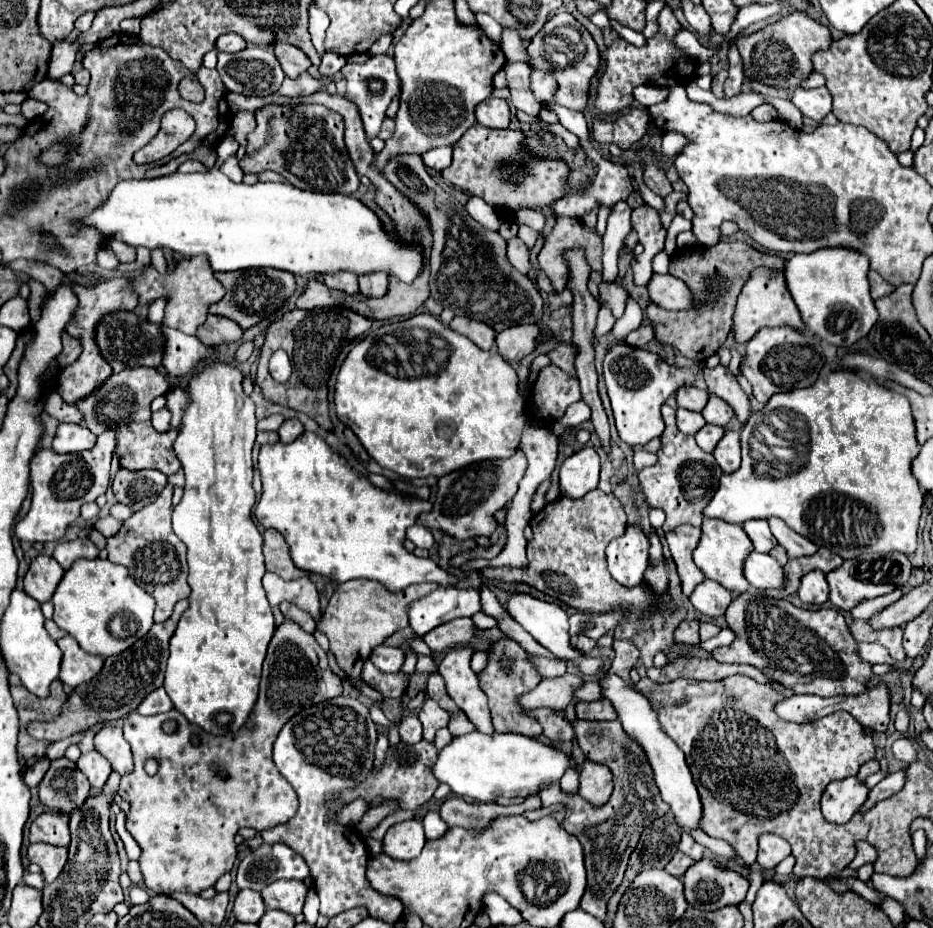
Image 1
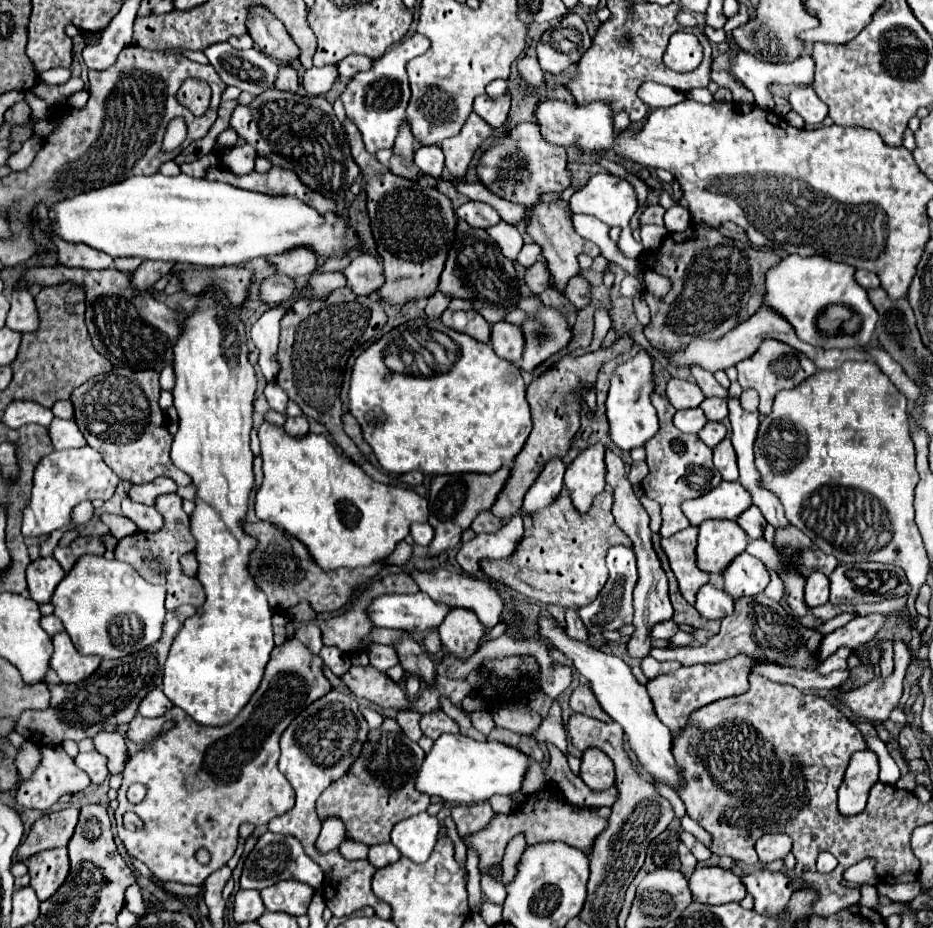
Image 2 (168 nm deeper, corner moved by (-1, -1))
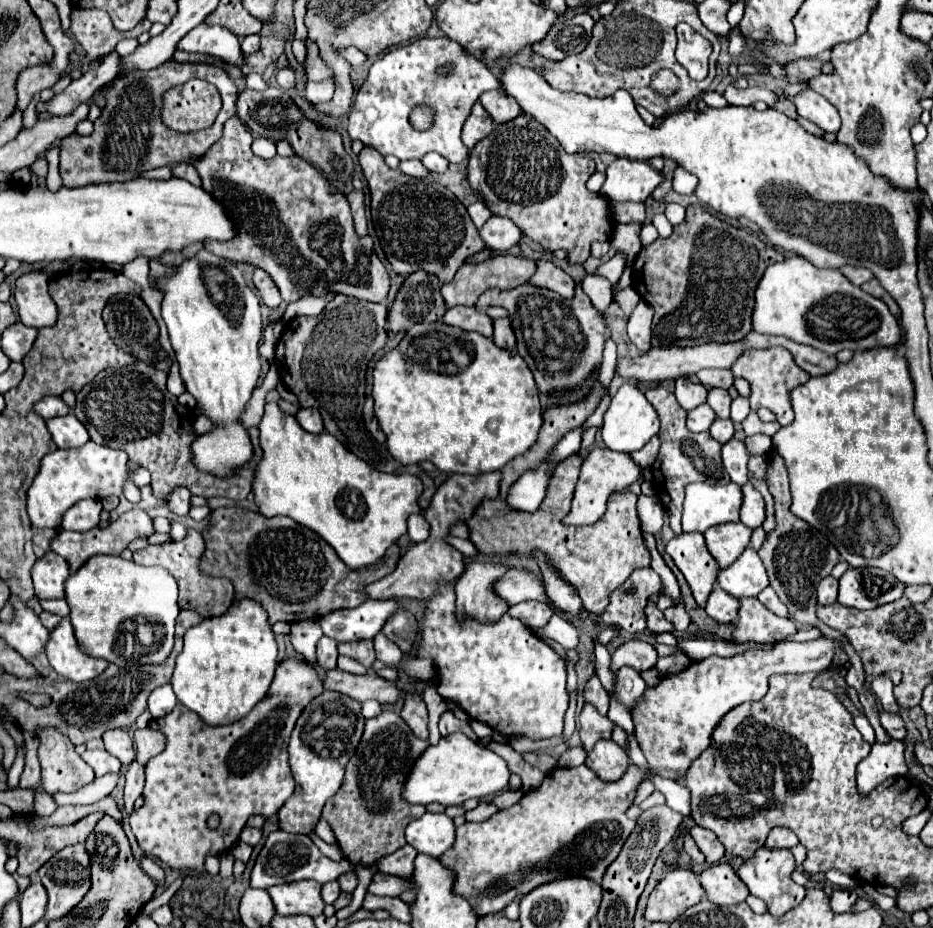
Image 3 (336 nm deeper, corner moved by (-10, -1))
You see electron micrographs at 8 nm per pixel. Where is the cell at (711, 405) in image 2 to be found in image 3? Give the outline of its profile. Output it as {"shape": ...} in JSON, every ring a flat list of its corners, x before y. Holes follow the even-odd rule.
{"shape":[[711,388,707,396,707,404,715,410,719,418,729,418,729,406,731,406,731,396,723,388]]}

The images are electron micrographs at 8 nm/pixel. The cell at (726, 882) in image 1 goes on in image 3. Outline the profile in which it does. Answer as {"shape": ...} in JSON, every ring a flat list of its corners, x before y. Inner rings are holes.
{"shape":[[725,862,705,868,699,874,699,882,705,888,707,900,719,906,739,904,749,896,749,890,743,880,739,880,737,872]]}

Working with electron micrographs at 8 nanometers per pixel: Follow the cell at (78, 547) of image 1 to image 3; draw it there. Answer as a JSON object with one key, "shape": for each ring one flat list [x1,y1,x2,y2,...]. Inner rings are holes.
{"shape":[[129,510,125,514,121,514,119,520,111,522,107,528,93,528,93,530,87,530,87,532,59,532,53,542,51,542,51,550,59,556,63,556,71,568,71,572,77,572,91,556,97,556,97,554,119,554,121,550,127,548,127,544,135,538,147,538,151,536,155,530,153,530,153,524,151,524,151,518,143,512,143,510]]}

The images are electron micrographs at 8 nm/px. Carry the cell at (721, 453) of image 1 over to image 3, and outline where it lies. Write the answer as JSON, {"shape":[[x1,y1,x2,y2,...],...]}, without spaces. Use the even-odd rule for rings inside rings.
{"shape":[[729,440,725,446,723,446,723,466,725,470,729,472,731,476,731,482,743,486,749,482,749,470,747,470,747,448,743,442,739,440]]}

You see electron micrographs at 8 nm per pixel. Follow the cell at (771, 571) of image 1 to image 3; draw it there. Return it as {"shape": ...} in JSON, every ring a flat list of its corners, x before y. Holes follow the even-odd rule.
{"shape":[[749,546,729,568,721,570,717,576,719,588,735,598,757,596,769,586,769,578,759,554]]}

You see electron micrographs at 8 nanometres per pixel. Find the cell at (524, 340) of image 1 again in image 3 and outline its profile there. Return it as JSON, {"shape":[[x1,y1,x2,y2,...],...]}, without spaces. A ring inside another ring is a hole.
{"shape":[[501,318,501,320,495,320,493,322,495,326,495,334,493,334,493,342,499,346,499,348,515,348,515,334,513,334,513,328,511,328,511,322,509,318]]}

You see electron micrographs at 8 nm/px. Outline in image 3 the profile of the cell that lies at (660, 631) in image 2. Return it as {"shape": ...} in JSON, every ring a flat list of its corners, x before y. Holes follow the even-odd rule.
{"shape":[[653,602,647,604,645,608,645,614,647,614,647,628,653,632,653,634,663,634,663,632,673,632,673,624,663,616,661,610,657,610,657,606]]}

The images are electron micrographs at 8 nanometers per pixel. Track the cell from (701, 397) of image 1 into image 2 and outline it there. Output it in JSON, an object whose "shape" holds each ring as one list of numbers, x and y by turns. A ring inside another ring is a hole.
{"shape":[[670,378,668,386,666,386,666,396,670,400,670,404,676,410,686,410,686,408,696,408,700,406,700,402,704,400,702,390,688,380,680,380,680,378]]}

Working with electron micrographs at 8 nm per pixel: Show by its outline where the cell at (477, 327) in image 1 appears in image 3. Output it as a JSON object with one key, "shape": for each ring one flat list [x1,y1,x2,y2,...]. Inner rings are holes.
{"shape":[[471,306,449,308,445,312,443,320,447,324,451,324,451,326,461,328,461,330,473,330,473,332,479,332,479,334,483,334,487,338,493,336,493,320,487,314,483,314,483,312,479,312,479,310,471,308]]}

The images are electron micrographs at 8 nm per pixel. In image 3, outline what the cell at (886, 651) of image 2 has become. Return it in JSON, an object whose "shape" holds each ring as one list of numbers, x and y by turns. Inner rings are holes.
{"shape":[[877,676,871,682,871,688,875,692,875,696,879,698,883,710,887,712,899,712,899,704,895,704,895,696,893,696,893,682,887,676]]}

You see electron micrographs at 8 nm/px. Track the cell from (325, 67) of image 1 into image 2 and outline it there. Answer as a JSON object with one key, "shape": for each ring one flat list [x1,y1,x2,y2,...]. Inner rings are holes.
{"shape":[[330,66,310,68,302,76,302,86,308,92,308,96,320,96,320,94,326,94,332,88,336,78,338,78,336,68,330,68]]}

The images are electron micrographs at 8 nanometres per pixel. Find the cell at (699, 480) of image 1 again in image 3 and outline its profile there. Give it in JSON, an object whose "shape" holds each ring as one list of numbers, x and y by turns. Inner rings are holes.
{"shape":[[663,386,651,388,645,392,647,400,653,404,653,408,659,414,661,420,661,430,659,430,659,440,661,440,661,448,659,448,659,456,651,468,653,472,653,488,655,494,659,496,671,528,675,534,681,534,681,510,683,510,683,494,685,494,685,486,691,482,705,482,705,484,729,484,729,476,723,468,721,462,721,444,717,440,713,440,709,436,709,432,703,434,693,434,687,430,685,426,685,416,687,412,677,404,675,394,671,394,669,390,665,390]]}

